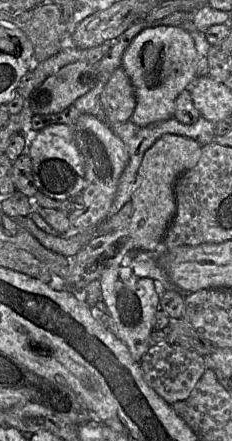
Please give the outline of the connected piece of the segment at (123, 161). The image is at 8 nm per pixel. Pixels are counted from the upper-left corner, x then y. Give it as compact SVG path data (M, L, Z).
M83 114L77 119L74 124L74 133L85 169L81 210L74 210L68 216L69 228L64 234L60 234L53 229L37 212L33 211L30 214L37 227L44 232L69 238L83 232L97 232L100 225L111 215L111 206L118 182L129 160L129 154L123 141L106 122L91 114Z

